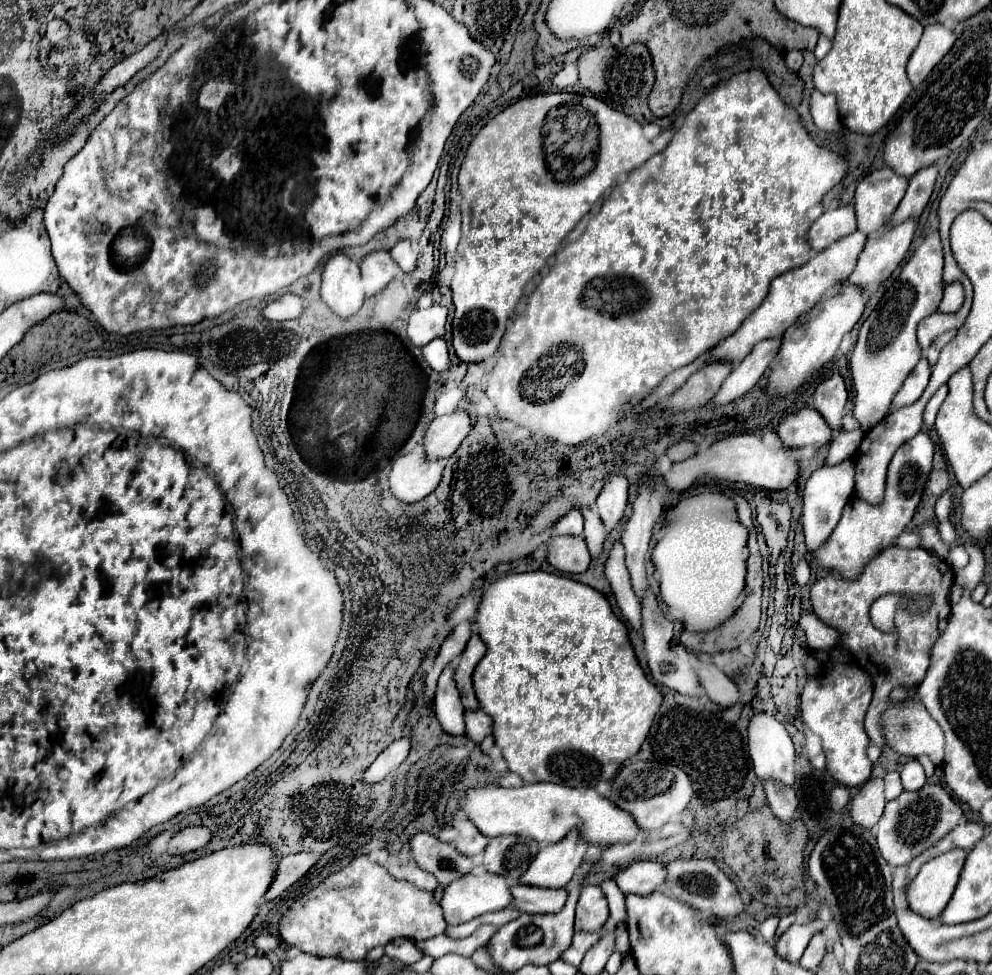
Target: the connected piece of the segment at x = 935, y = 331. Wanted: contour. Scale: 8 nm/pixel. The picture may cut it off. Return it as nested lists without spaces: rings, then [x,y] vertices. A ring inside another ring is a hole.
[[[964,295],[964,303],[956,313],[950,313],[950,315],[934,313],[934,315],[928,315],[926,319],[922,319],[920,325],[918,325],[918,343],[920,343],[920,347],[926,349],[930,345],[930,339],[934,339],[934,337],[938,337],[938,335],[946,333],[950,329],[962,327],[968,313],[970,313],[970,295]]]

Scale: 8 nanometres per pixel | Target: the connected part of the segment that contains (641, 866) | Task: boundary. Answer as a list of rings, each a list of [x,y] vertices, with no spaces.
[[[634,861],[626,869],[618,869],[614,873],[614,881],[624,893],[648,895],[662,887],[666,877],[664,865],[656,861]]]

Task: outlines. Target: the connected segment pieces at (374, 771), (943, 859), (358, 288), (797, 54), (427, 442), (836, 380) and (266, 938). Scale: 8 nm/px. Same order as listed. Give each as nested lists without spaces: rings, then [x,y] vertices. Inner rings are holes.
[[[404,735],[400,739],[396,739],[392,745],[388,745],[378,757],[376,761],[368,767],[368,771],[364,773],[364,783],[372,785],[372,783],[378,783],[382,779],[386,779],[386,775],[396,769],[406,757],[408,757],[408,751],[410,751],[410,739]]]
[[[952,849],[926,861],[914,881],[906,887],[906,901],[910,909],[926,919],[938,919],[954,893],[964,859],[966,851]]]
[[[344,253],[332,255],[322,271],[322,301],[338,317],[352,317],[360,311],[366,295],[362,291],[360,265]]]
[[[796,49],[788,51],[786,57],[784,57],[784,61],[786,61],[786,67],[790,71],[798,71],[802,67],[802,51],[796,51]]]
[[[456,409],[448,415],[436,417],[424,437],[424,449],[430,459],[448,459],[470,431],[470,415]]]
[[[834,373],[828,375],[814,391],[812,395],[812,405],[814,409],[824,417],[824,421],[834,429],[840,431],[842,429],[842,415],[844,415],[844,407],[848,401],[848,391],[844,385],[844,379]]]
[[[258,935],[256,937],[256,941],[254,941],[254,945],[262,951],[262,953],[270,953],[270,951],[274,951],[276,947],[280,947],[280,941],[274,937],[274,935]]]

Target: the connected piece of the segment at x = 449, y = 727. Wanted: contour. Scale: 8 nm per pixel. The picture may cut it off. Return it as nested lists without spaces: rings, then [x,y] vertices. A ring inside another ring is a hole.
[[[454,663],[446,665],[438,679],[436,695],[434,695],[434,711],[442,725],[442,729],[450,735],[464,735],[464,707],[460,703],[460,693],[456,691],[456,683],[452,679]]]

